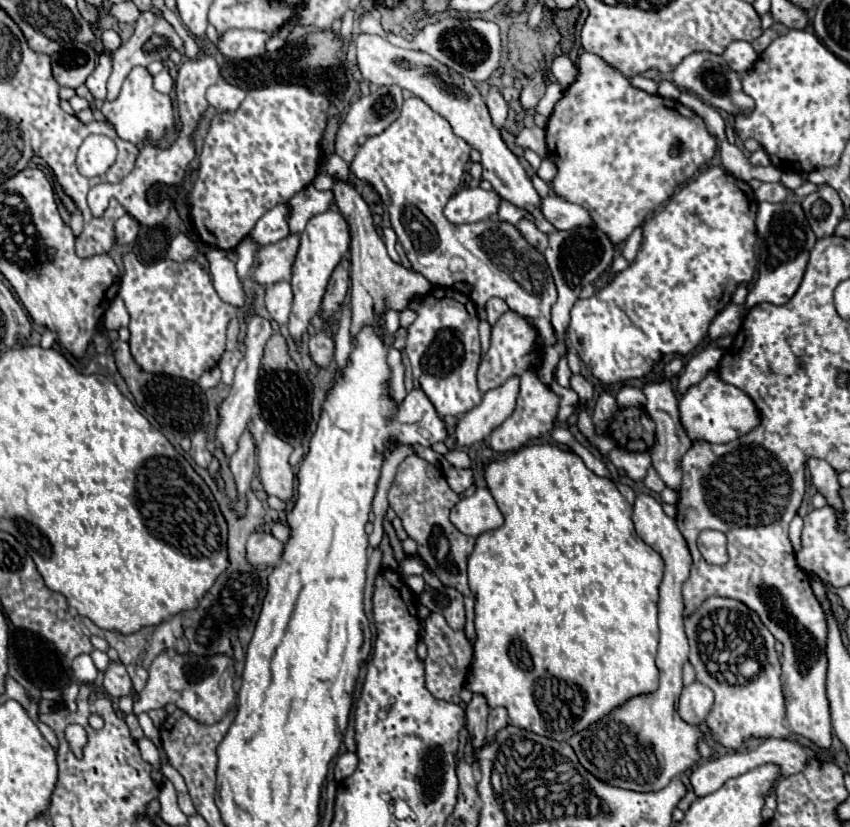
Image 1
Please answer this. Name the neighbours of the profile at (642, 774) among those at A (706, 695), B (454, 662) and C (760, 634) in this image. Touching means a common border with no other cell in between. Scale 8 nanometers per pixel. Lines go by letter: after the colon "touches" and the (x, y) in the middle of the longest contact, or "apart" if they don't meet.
A: touches (679, 713)
B: apart
C: touches (687, 639)

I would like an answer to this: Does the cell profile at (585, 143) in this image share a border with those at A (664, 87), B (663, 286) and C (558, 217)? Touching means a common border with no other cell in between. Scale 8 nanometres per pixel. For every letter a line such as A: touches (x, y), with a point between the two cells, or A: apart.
A: touches (666, 97)
B: touches (673, 193)
C: touches (575, 204)

